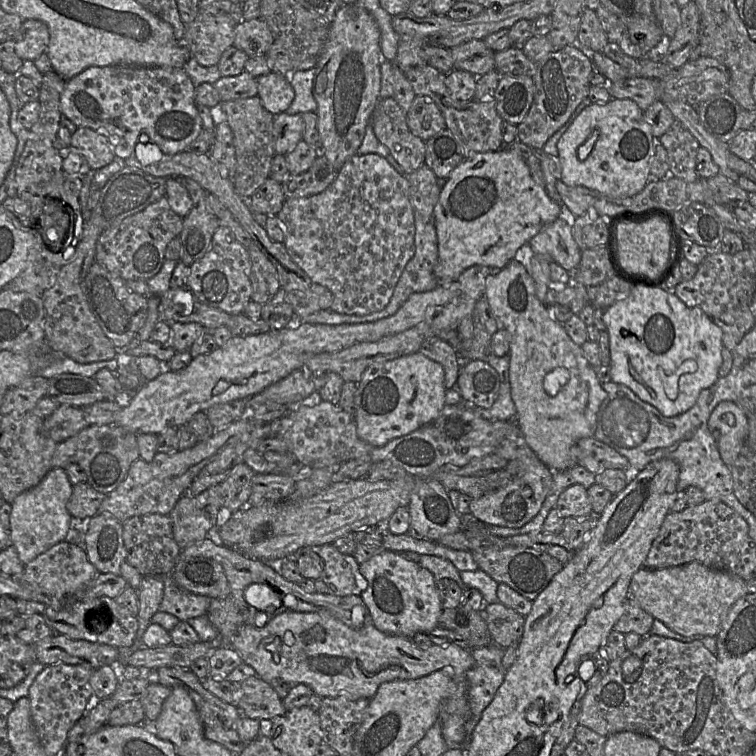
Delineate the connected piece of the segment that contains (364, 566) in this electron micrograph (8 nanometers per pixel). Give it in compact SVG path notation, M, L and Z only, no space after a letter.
M387 549L361 563L359 571L365 579L361 598L371 614L371 622L382 632L412 638L416 633L429 634L439 626L443 612L434 575L408 560L401 553Z

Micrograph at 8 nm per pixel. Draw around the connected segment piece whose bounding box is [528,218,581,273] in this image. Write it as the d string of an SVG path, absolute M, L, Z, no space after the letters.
M562 218L543 227L528 244L535 255L550 258L570 273L580 264L581 250L573 238L572 226Z

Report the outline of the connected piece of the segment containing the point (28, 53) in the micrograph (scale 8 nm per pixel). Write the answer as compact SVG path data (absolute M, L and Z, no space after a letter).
M33 19L23 20L21 33L15 42L15 52L23 60L35 61L45 54L50 34L47 26Z

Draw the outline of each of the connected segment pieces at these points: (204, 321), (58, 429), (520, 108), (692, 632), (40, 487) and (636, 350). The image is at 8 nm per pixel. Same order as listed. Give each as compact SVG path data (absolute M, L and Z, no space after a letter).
M187 287L170 288L160 296L160 320L168 323L196 322L205 328L227 326L231 315L196 299Z
M60 405L56 411L44 419L45 433L56 443L78 434L89 426L82 408Z
M502 75L494 92L496 109L504 121L518 125L533 102L533 79L527 75Z
M699 562L639 569L631 579L633 600L655 619L682 636L716 637L732 606L750 592L740 576L709 568Z
M52 468L38 485L18 495L10 503L8 536L24 564L66 540L72 526L72 516L68 511L72 491L73 486L65 470Z
M637 285L626 298L604 309L603 321L609 335L611 380L627 386L662 415L673 417L688 411L700 392L718 380L724 347L721 328L700 308L684 304L673 291Z

